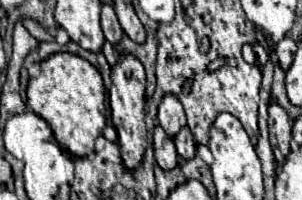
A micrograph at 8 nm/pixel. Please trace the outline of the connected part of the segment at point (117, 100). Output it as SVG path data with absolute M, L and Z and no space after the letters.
M130 53L120 55L118 63L112 67L112 87L110 87L110 107L112 107L112 123L118 131L118 143L122 151L122 159L126 169L134 169L140 165L144 149L146 149L146 127L144 127L144 105L146 105L146 77L144 65Z

